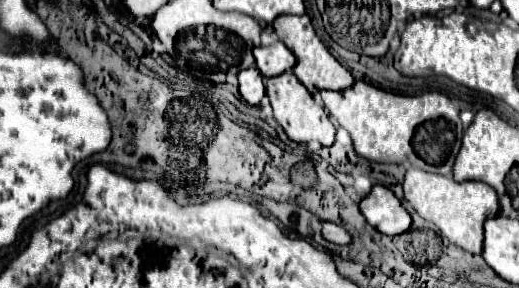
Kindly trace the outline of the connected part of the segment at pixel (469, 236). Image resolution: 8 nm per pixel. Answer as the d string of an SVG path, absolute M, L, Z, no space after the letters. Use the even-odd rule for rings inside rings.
M409 168L403 182L405 200L415 208L415 212L433 222L441 234L455 246L471 252L483 252L483 222L499 212L497 192L485 182L455 182L453 178L427 174L419 168Z

